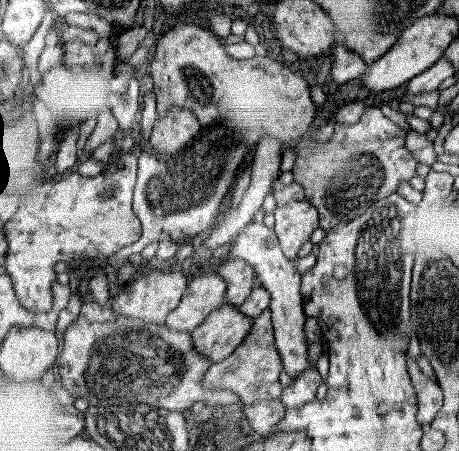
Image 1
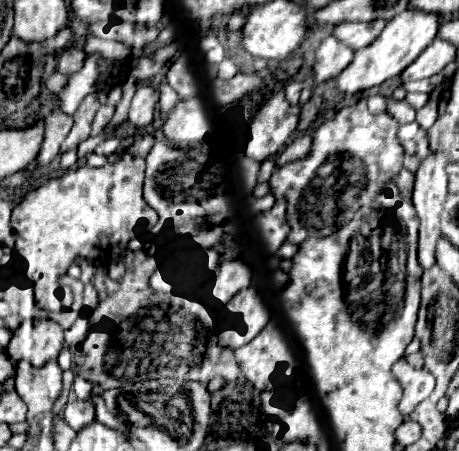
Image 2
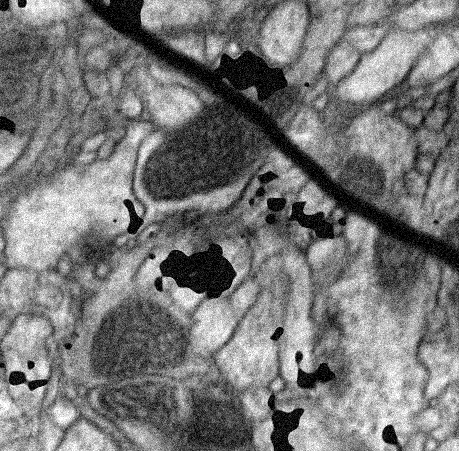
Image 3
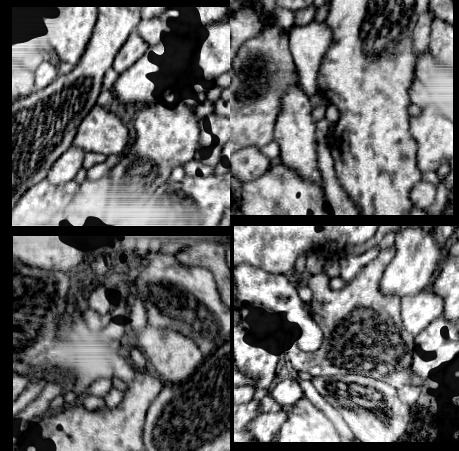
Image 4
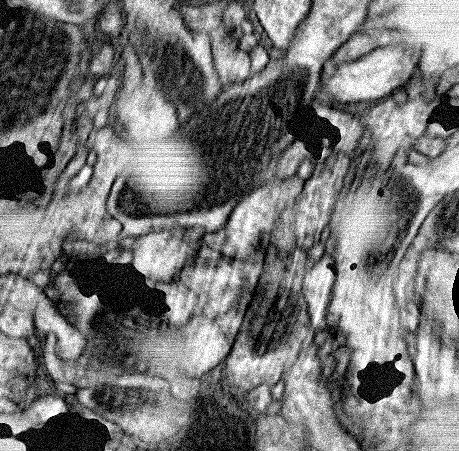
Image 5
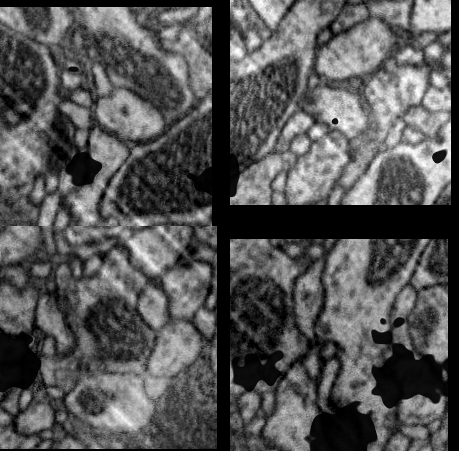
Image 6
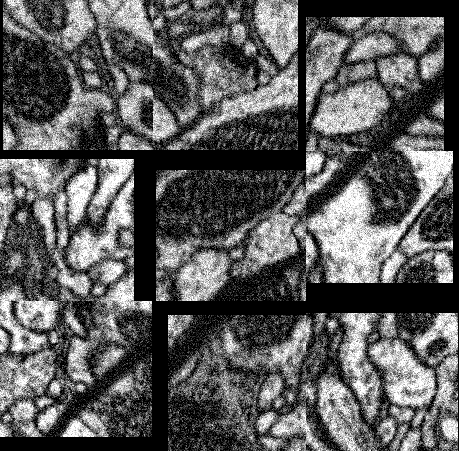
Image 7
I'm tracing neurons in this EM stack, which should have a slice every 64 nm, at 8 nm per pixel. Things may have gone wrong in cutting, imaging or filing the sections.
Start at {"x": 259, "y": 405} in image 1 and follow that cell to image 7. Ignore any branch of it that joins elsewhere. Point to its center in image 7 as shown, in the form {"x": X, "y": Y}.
{"x": 270, "y": 390}

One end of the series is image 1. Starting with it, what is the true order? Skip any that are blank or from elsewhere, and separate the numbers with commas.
1, 2, 3, 4, 5, 6, 7

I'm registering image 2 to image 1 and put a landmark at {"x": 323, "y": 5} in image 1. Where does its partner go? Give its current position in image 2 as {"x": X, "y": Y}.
{"x": 303, "y": 6}

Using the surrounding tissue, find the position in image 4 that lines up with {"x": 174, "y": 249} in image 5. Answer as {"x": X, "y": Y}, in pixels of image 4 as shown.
{"x": 428, "y": 250}

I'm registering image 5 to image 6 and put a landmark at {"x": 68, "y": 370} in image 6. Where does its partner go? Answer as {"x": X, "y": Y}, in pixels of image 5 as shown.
{"x": 77, "y": 366}

